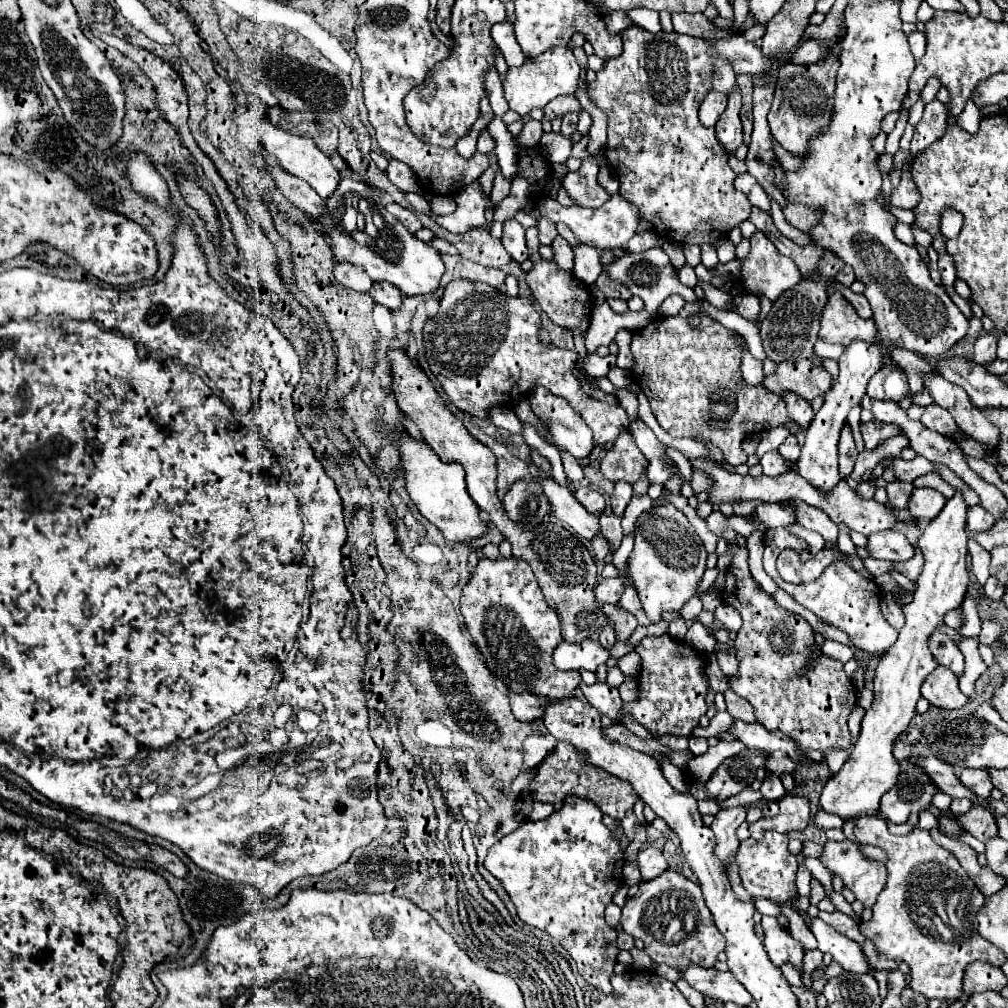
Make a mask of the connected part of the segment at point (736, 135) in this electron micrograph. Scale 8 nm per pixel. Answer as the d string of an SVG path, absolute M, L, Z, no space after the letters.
M736 88L728 98L728 108L724 116L716 124L716 136L720 144L732 154L742 144L742 124L740 124L740 106L742 106L740 90Z

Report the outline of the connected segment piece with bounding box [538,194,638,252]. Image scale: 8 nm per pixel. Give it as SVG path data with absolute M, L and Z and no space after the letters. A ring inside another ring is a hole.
M614 194L610 196L610 200L592 210L592 208L580 208L580 206L560 206L556 200L548 198L548 196L542 196L538 200L538 210L544 218L552 220L554 224L566 224L574 236L578 238L580 244L586 244L586 246L592 246L596 248L598 252L604 252L604 250L624 250L628 240L634 236L636 232L636 220L638 220L638 208L634 208L630 202L626 202L620 194Z

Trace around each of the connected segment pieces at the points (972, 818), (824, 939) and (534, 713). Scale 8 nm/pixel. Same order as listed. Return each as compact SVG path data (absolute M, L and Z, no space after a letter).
M933 805L928 807L928 811L935 817L938 818L942 815L952 817L958 821L958 824L962 826L962 828L966 828L972 836L976 836L978 840L986 842L988 838L992 838L992 836L998 834L998 826L996 826L996 818L994 818L994 814L992 814L990 810L986 810L986 812L984 812L984 810L986 810L984 806L972 806L970 812L957 815L950 810L945 812L940 811Z
M800 912L800 916L806 920L808 928L814 932L816 940L818 940L818 948L822 952L830 952L834 956L834 960L850 972L868 972L868 964L866 958L862 954L860 944L856 944L854 940L846 938L844 934L836 932L832 926L828 926L826 922L822 922L818 916L810 920L808 912Z
M508 690L508 700L512 714L522 720L522 722L532 722L534 718L542 718L542 708L546 700L542 696L534 696L530 692L510 692Z

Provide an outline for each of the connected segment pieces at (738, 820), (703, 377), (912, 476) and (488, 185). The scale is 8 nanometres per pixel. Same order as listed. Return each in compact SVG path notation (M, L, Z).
M730 808L730 810L720 810L716 814L716 820L712 822L712 830L716 834L716 846L714 846L714 854L718 856L724 874L728 874L730 864L736 860L738 848L740 848L740 840L736 836L736 828L746 820L746 808Z
M688 302L676 316L656 318L648 326L636 330L632 338L632 354L636 364L630 376L646 392L652 414L656 416L658 424L664 430L668 430L672 436L688 436L688 438L698 436L702 440L710 440L724 452L726 462L730 462L732 466L738 466L747 461L748 456L740 446L744 438L748 438L750 434L764 432L778 426L788 428L790 434L804 432L802 426L788 420L784 402L778 394L766 390L764 386L750 386L744 382L742 370L740 370L740 356L742 356L738 348L740 340L736 332L726 330L722 324L712 322L704 314L700 314L700 324L692 328L690 316L694 314L700 314L700 308L698 304Z
M892 458L890 464L888 464L888 468L892 468L894 474L896 474L896 478L902 480L902 482L914 482L918 476L934 472L932 462L928 462L926 458L914 458L910 462L906 462L902 458Z
M490 152L488 154L488 168L482 172L482 176L478 178L478 184L480 184L480 190L482 190L482 194L488 198L490 196L490 192L492 192L492 186L494 186L494 178L496 178L496 174L498 174L498 158L496 158L496 154L494 152Z

